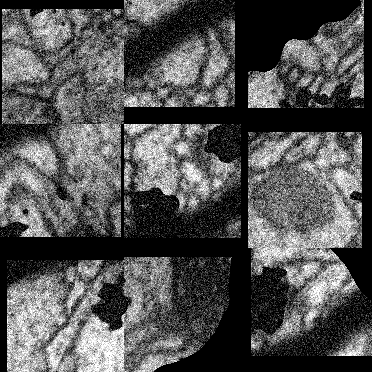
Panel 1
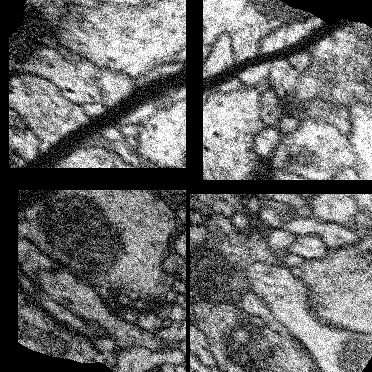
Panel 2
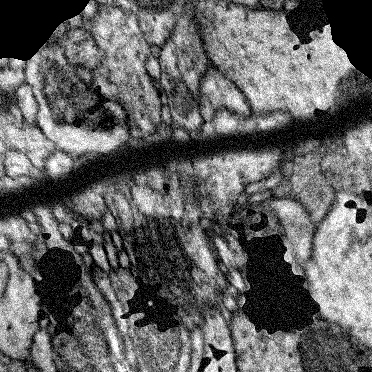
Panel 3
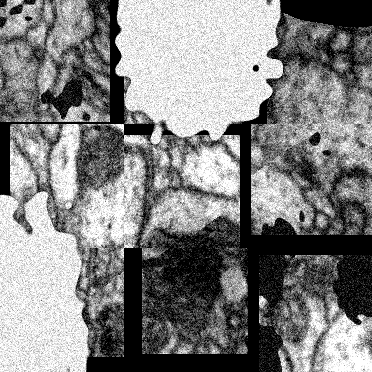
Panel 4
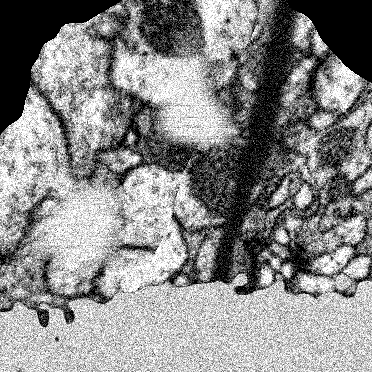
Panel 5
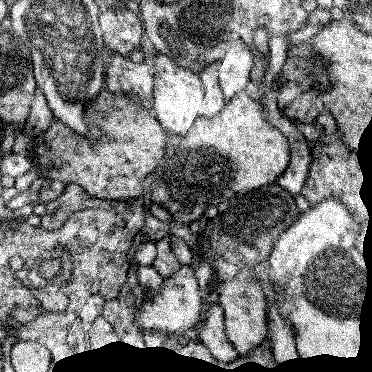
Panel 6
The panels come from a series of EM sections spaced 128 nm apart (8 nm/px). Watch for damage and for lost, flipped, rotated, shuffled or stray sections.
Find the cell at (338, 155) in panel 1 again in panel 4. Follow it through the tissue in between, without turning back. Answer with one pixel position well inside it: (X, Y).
(22, 64)

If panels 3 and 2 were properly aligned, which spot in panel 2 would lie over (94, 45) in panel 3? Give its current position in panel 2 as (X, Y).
(28, 124)

